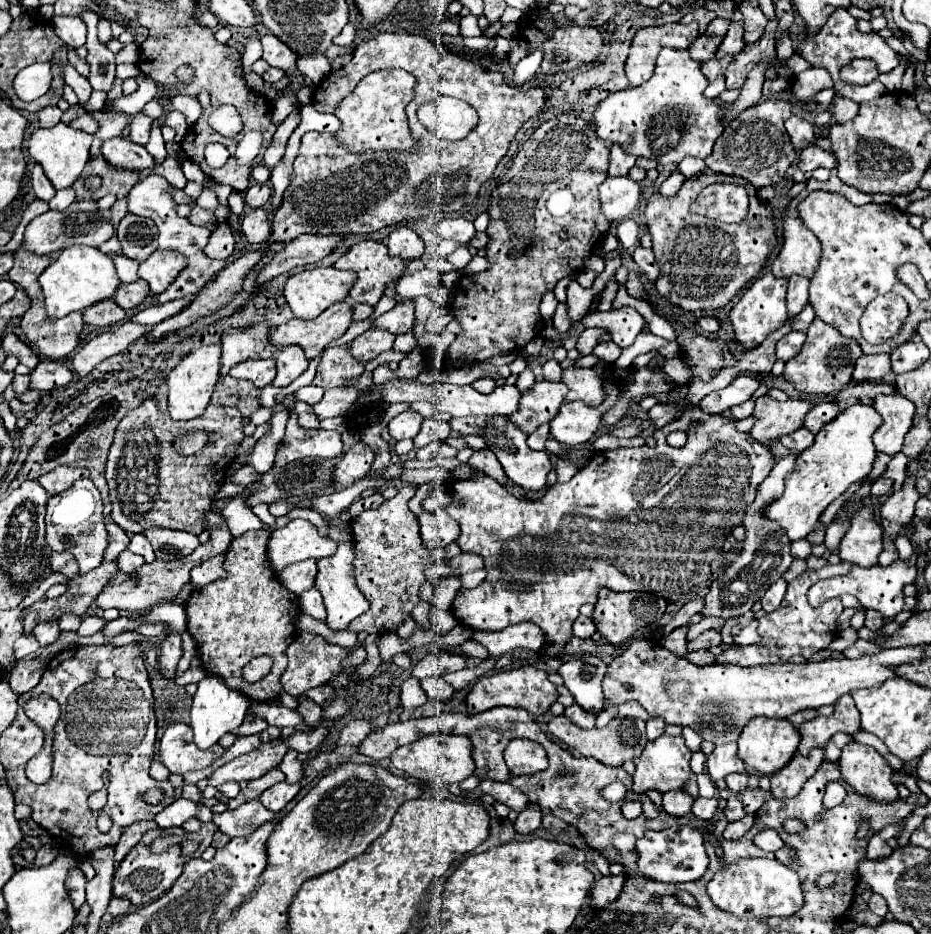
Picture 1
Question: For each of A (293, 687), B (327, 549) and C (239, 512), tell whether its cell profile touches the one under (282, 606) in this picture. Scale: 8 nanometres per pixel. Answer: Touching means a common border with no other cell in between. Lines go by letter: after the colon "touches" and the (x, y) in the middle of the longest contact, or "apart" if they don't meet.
A: touches (287, 661)
B: touches (267, 556)
C: touches (248, 531)

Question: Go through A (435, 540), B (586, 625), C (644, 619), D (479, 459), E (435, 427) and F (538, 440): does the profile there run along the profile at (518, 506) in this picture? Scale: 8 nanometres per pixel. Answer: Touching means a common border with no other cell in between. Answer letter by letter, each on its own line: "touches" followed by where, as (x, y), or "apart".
A: touches (457, 524)
B: touches (572, 625)
C: touches (630, 591)
D: touches (494, 480)
E: apart
F: apart

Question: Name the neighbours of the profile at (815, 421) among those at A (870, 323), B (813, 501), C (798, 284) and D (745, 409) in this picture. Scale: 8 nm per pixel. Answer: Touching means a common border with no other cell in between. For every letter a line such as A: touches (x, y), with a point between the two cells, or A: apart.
A: apart
B: touches (826, 423)
C: apart
D: apart

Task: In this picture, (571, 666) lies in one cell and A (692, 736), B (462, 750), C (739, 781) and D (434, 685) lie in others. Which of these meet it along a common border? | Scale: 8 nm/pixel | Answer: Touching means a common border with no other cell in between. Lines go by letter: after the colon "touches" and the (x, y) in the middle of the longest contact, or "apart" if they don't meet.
A: apart
B: apart
C: apart
D: apart

